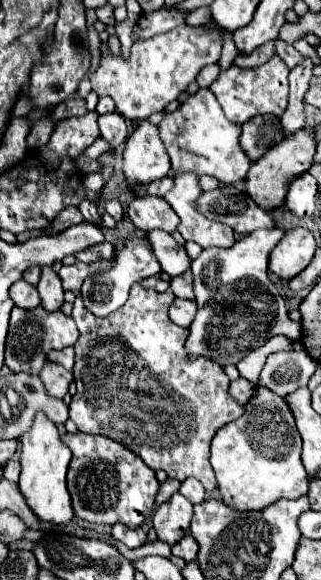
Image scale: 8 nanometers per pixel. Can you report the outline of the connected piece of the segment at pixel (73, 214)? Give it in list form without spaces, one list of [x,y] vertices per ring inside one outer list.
[[[65,208],[53,224],[57,224],[57,232],[63,232],[65,228],[69,228],[73,224],[79,224],[79,222],[83,222],[81,212],[77,208]]]

